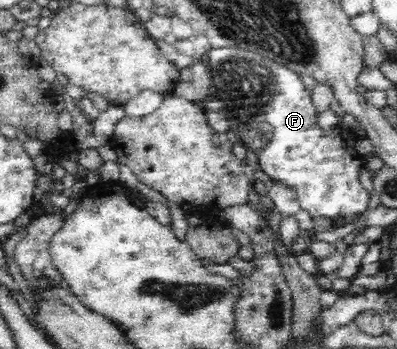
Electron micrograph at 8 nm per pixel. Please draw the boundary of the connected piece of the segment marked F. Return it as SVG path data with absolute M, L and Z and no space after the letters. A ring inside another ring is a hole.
M225 47L225 48L213 48L208 51L208 56L209 56L209 67L211 67L211 72L212 72L212 84L215 86L215 94L211 97L212 99L221 99L221 101L224 102L224 107L221 108L220 111L217 112L222 112L225 117L229 120L230 126L233 131L239 124L249 124L252 122L259 122L259 121L266 121L269 122L273 127L274 127L274 133L272 139L268 142L267 145L265 145L260 151L258 151L258 157L259 157L259 165L261 167L261 170L273 180L275 184L280 184L281 186L286 186L289 190L292 190L295 193L297 202L300 204L301 210L304 210L309 214L309 216L312 216L313 218L317 218L317 216L325 216L325 218L330 218L330 219L339 219L340 217L343 216L359 216L362 215L365 210L368 208L368 203L370 201L370 195L369 192L365 189L363 185L361 185L361 179L359 179L359 172L363 170L363 166L365 165L365 156L361 155L361 153L356 149L356 142L358 141L359 137L357 136L355 130L345 130L345 129L340 129L340 130L330 130L330 131L324 131L319 127L319 124L317 123L317 107L315 107L315 104L313 104L313 99L312 99L312 90L309 90L309 88L305 88L305 84L301 82L301 74L299 74L296 70L291 69L291 67L283 65L283 63L275 61L275 59L270 59L270 58L265 58L265 55L261 55L259 53L250 51L250 50L245 50L245 49L238 49L238 48L233 48L233 47Z

